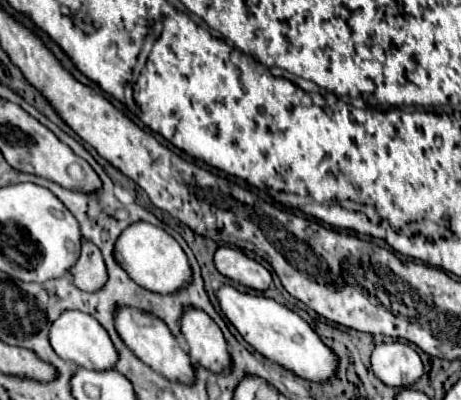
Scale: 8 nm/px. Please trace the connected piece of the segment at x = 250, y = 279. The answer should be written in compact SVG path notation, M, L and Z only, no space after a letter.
M218 247L216 255L214 255L214 263L216 263L216 269L244 285L244 287L250 287L250 289L256 289L256 291L266 291L272 283L272 275L266 267L262 267L256 259L250 259L248 255L244 255L240 249L234 249L234 247Z

